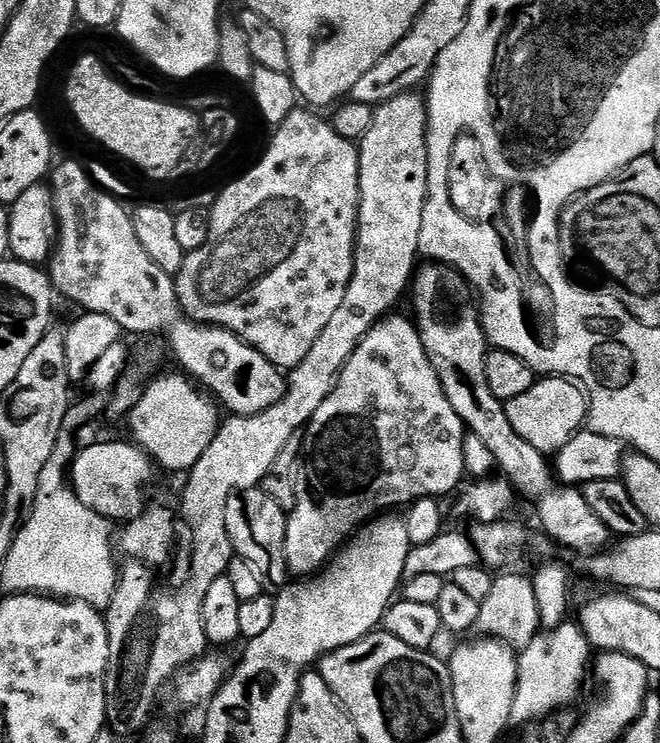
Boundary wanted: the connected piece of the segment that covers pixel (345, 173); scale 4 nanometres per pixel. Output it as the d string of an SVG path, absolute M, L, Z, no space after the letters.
M303 110L291 112L286 118L286 122L279 125L273 132L276 133L273 134L272 140L270 136L267 141L260 168L252 172L248 179L241 180L236 187L228 187L218 198L216 204L211 207L208 217L210 234L206 238L206 242L202 242L202 246L198 250L185 255L182 266L174 279L176 300L189 320L198 324L224 328L227 332L232 332L240 339L245 340L254 350L262 353L275 368L291 370L298 367L302 358L306 358L306 354L310 354L314 342L318 342L318 334L322 334L322 330L326 330L331 316L338 311L342 298L346 296L346 286L350 284L354 250L356 249L356 219L360 205L360 187L358 186L360 149L353 141L337 134L327 119L323 120L322 117L315 116L312 112L303 112Z

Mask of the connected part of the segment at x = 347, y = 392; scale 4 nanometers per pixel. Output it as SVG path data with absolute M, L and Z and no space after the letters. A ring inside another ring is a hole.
M389 314L369 330L362 338L362 342L354 350L354 354L346 362L346 366L340 372L339 378L331 394L318 406L312 419L306 425L303 433L304 447L302 449L302 468L304 464L304 480L297 479L294 484L294 496L296 492L296 505L287 513L288 529L284 539L284 560L288 563L289 573L296 578L308 578L319 573L335 557L338 549L355 533L364 527L369 520L387 513L395 504L411 505L414 500L427 500L429 498L444 498L447 492L455 493L461 487L460 479L465 479L464 437L466 429L462 418L454 414L454 406L446 398L442 386L438 382L438 374L422 346L422 338L416 332L415 323L411 319L406 320L397 314Z

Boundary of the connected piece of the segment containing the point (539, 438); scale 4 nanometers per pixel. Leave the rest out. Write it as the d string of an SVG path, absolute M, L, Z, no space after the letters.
M546 376L537 379L530 390L526 390L526 394L518 394L518 398L507 401L504 409L518 438L530 442L534 450L555 454L585 427L588 419L588 397L576 381L565 380L563 376Z

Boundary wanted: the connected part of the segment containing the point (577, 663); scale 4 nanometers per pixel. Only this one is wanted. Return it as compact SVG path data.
M565 622L557 628L541 631L532 639L530 646L522 649L516 661L518 678L514 690L512 724L539 724L555 717L561 710L568 710L584 684L584 675L587 672L589 675L593 656L594 649L579 623Z

